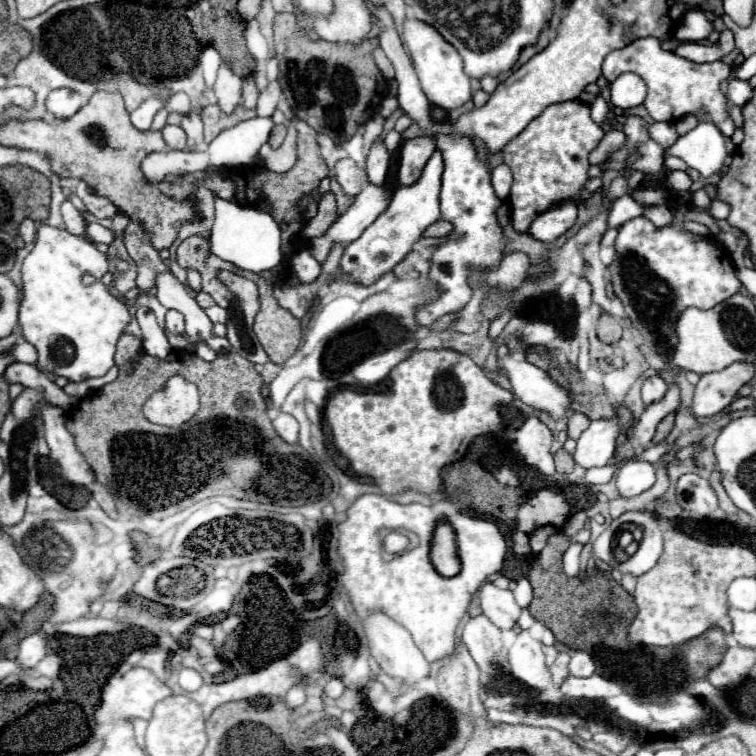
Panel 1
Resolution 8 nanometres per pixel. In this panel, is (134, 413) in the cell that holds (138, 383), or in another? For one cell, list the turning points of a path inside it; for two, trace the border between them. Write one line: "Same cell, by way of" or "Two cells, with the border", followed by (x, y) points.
Same cell, by way of (127, 396)

